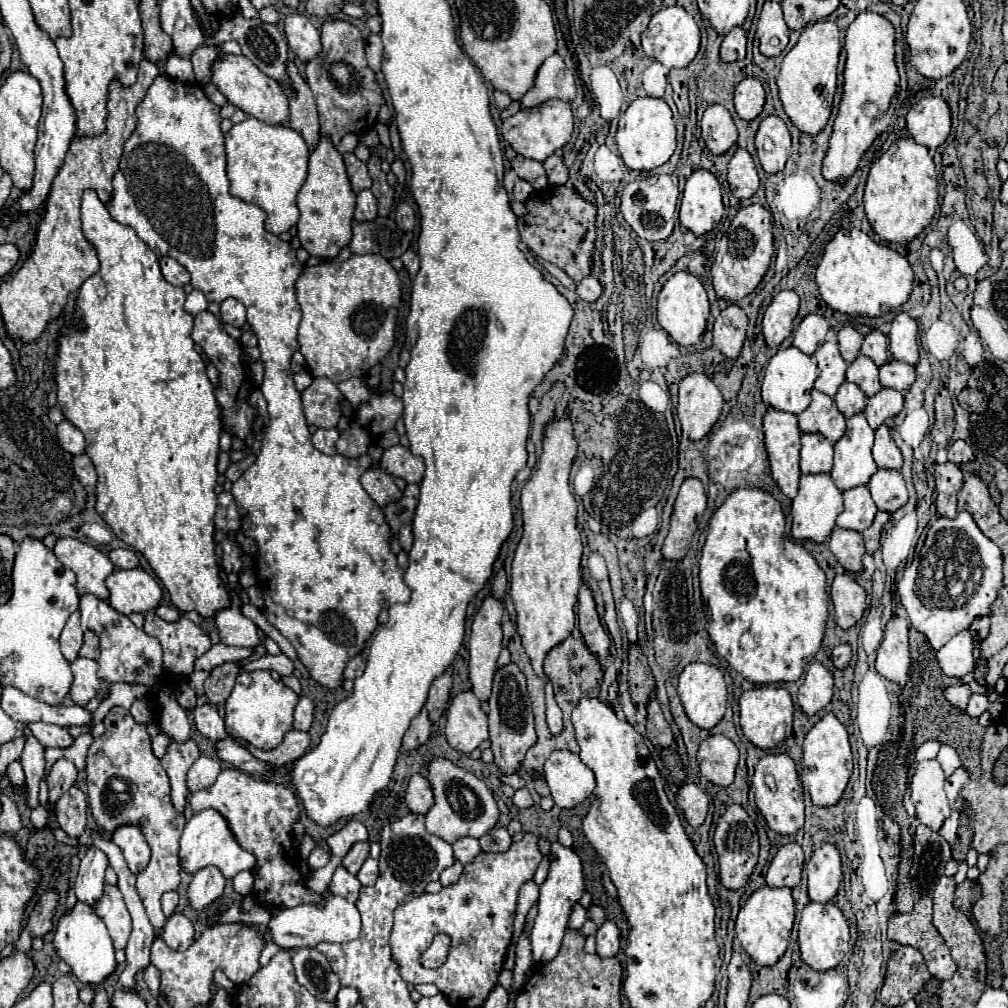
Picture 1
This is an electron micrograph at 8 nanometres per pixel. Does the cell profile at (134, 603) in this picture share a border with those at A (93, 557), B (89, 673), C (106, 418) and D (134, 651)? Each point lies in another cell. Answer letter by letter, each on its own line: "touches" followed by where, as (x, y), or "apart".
A: touches (106, 584)
B: apart
C: touches (162, 587)
D: touches (116, 609)

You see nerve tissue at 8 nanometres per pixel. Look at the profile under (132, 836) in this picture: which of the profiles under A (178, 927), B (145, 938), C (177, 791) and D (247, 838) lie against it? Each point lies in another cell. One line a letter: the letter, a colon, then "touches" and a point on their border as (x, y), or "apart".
A: apart
B: touches (122, 855)
C: apart
D: apart

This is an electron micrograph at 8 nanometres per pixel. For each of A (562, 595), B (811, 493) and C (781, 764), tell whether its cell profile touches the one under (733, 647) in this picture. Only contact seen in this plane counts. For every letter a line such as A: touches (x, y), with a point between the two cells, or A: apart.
A: apart
B: touches (793, 538)
C: apart

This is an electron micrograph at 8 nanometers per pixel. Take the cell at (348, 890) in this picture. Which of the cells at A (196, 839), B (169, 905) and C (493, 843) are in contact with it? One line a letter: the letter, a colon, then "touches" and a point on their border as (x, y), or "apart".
A: apart
B: apart
C: apart

